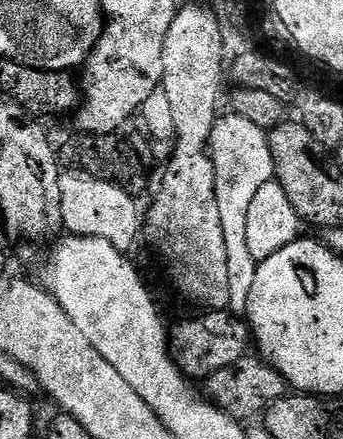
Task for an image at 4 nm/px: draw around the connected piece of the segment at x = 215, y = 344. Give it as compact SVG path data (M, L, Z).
M231 310L200 313L197 319L184 319L170 331L170 343L185 372L193 376L210 377L216 371L234 365L249 354L248 346L253 346L254 336L251 326L243 318L232 315Z

